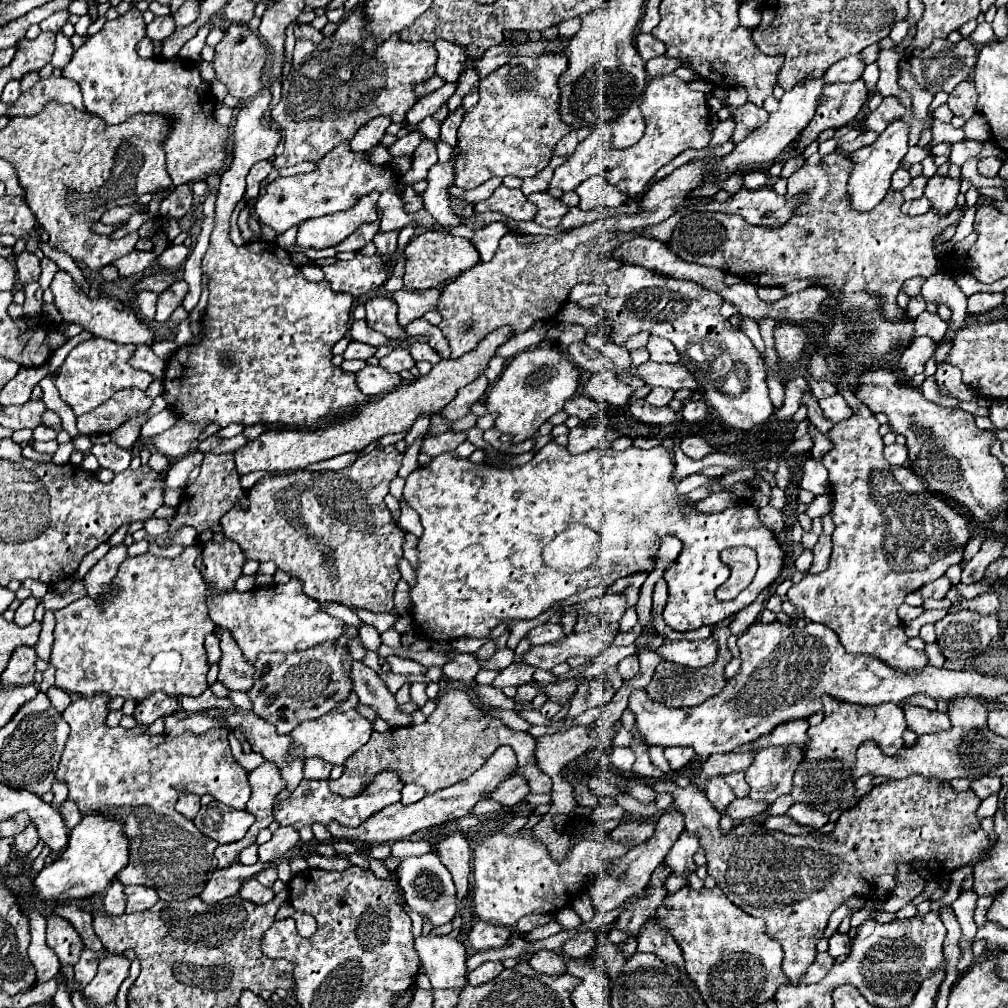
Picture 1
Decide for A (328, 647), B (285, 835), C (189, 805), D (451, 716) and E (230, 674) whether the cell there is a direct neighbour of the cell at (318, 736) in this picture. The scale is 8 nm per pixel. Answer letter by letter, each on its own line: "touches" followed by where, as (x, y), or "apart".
A: touches (310, 719)
B: apart
C: apart
D: touches (359, 748)
E: apart

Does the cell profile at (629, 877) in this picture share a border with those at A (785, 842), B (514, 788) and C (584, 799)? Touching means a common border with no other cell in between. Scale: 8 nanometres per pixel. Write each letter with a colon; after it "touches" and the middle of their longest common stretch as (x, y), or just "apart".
A: touches (682, 814)
B: apart
C: apart

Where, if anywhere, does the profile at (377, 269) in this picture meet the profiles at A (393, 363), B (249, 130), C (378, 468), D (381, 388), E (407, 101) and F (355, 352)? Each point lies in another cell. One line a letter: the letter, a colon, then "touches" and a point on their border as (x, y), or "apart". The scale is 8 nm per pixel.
A: apart
B: touches (338, 291)
C: apart
D: apart
E: apart
F: apart

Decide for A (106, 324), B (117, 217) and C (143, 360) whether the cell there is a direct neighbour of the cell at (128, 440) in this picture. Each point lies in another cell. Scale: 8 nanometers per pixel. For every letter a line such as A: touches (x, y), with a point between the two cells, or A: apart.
A: apart
B: apart
C: apart

